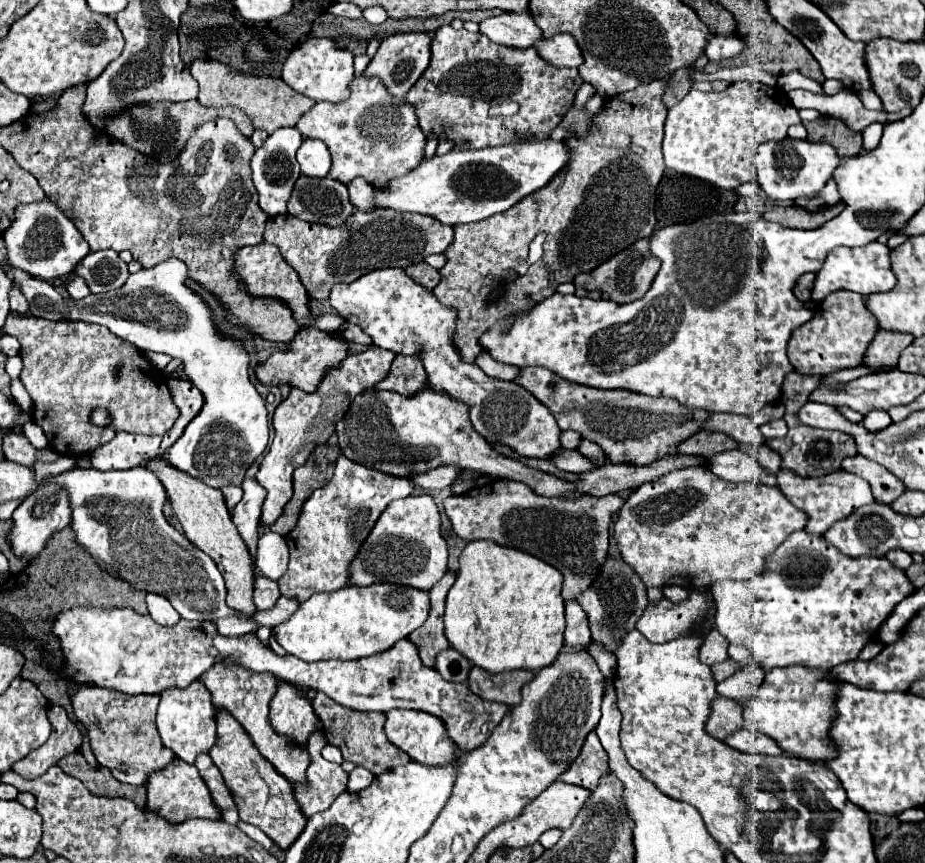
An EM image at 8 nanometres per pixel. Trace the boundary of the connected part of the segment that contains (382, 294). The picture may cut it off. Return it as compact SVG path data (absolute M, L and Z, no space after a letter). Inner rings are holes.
M388 267L362 275L354 283L338 283L332 287L330 305L348 321L368 333L374 345L394 351L396 355L420 355L428 375L428 383L436 391L444 391L470 407L474 429L490 443L512 447L524 457L550 459L560 449L560 429L552 413L534 399L526 389L512 381L488 377L478 365L460 359L452 343L456 329L456 309L442 305L432 291L412 281L404 269ZM482 385L496 385L494 391Z

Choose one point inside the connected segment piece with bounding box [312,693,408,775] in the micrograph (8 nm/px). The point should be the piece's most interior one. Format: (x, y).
(360, 735)

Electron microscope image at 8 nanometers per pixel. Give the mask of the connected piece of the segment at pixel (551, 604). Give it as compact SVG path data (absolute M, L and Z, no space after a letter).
M470 541L462 555L460 555L460 569L456 573L456 581L448 593L446 599L446 613L444 613L444 627L446 627L446 639L450 641L450 647L454 647L458 653L462 653L472 665L496 675L496 673L504 673L504 671L514 671L514 669L526 669L532 673L538 673L542 667L554 663L556 655L560 653L562 645L564 645L564 629L566 629L566 621L564 621L564 599L560 595L562 589L562 575L558 573L558 569L550 567L548 563L522 553L518 549L510 549L510 547L500 547L496 543L490 541Z

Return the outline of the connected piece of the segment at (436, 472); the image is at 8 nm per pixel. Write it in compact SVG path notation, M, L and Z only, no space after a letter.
M444 465L444 467L436 467L424 475L416 475L416 481L412 481L412 483L416 489L444 489L444 487L450 487L458 475L460 475L460 469L456 469L452 465Z

